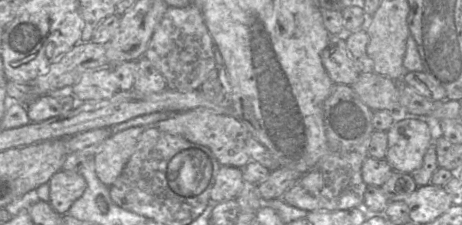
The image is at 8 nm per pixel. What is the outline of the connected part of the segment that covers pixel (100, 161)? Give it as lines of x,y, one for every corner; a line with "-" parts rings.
131,127
112,134
94,154
95,172
106,186
112,186
133,155
139,138
147,127

